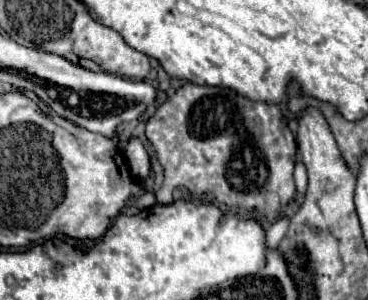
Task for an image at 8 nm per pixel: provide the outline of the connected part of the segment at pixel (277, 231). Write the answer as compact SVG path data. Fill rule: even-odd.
M279 219L279 221L275 221L269 229L267 229L267 237L265 237L265 247L267 249L275 249L277 245L279 245L279 241L283 239L283 235L285 235L285 231L287 231L287 227L289 227L289 223L287 223L289 219Z

